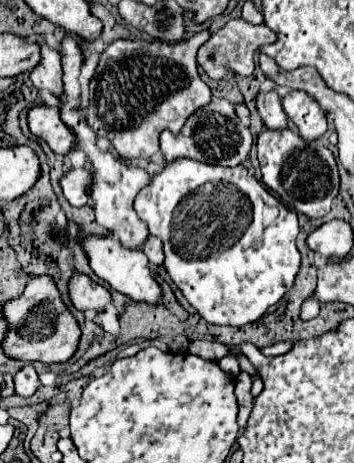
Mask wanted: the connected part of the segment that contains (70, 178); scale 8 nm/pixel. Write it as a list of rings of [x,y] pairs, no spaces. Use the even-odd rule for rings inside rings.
[[[71,168],[63,178],[61,178],[61,188],[63,188],[63,196],[69,200],[71,206],[85,206],[85,204],[93,204],[91,196],[89,196],[89,180],[93,180],[93,174],[81,168]]]

